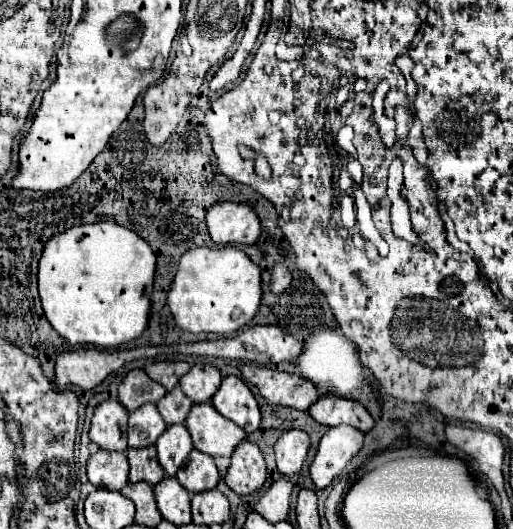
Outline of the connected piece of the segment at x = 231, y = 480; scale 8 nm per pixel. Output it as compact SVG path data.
M244 439L232 453L232 463L224 477L226 485L238 495L250 495L262 489L266 481L266 465L264 455L258 445Z

